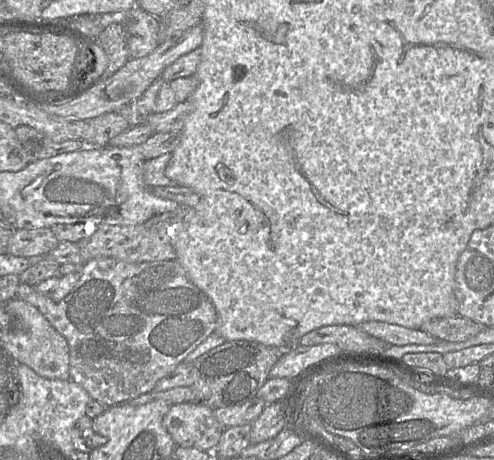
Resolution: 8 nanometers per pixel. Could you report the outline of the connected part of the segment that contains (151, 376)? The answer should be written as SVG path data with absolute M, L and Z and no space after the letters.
M100 256L85 261L83 265L80 266L79 270L81 273L80 279L73 286L69 294L58 302L40 294L35 290L34 286L25 283L20 283L18 286L16 297L36 307L55 330L65 338L69 348L70 380L83 387L93 400L96 400L105 407L125 403L142 394L149 393L161 378L170 374L190 352L215 332L217 314L213 303L208 296L189 279L186 271L177 260L130 263L114 257Z

